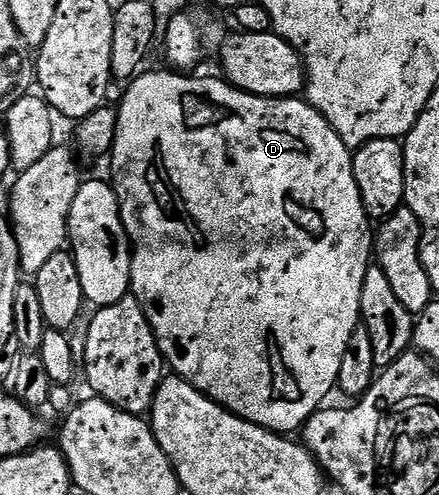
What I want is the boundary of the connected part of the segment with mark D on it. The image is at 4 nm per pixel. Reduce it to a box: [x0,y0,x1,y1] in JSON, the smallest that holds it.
[109,70,374,433]

